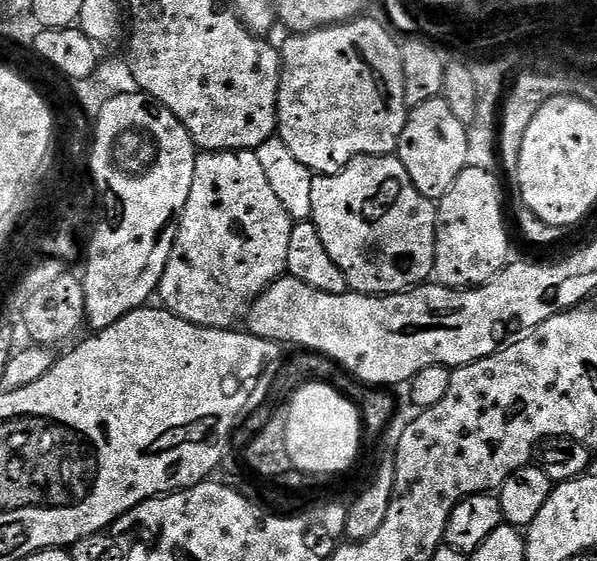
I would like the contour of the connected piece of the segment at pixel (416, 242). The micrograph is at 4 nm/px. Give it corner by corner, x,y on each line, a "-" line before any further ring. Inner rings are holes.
355,157
341,173
316,175
311,200
311,221
314,227
318,227
318,235
322,235
322,244
330,254
330,259
342,267
342,275
346,275
346,283
351,292
373,295
407,293
425,284
433,276
436,268
438,205
422,195
418,187
414,187
399,157

